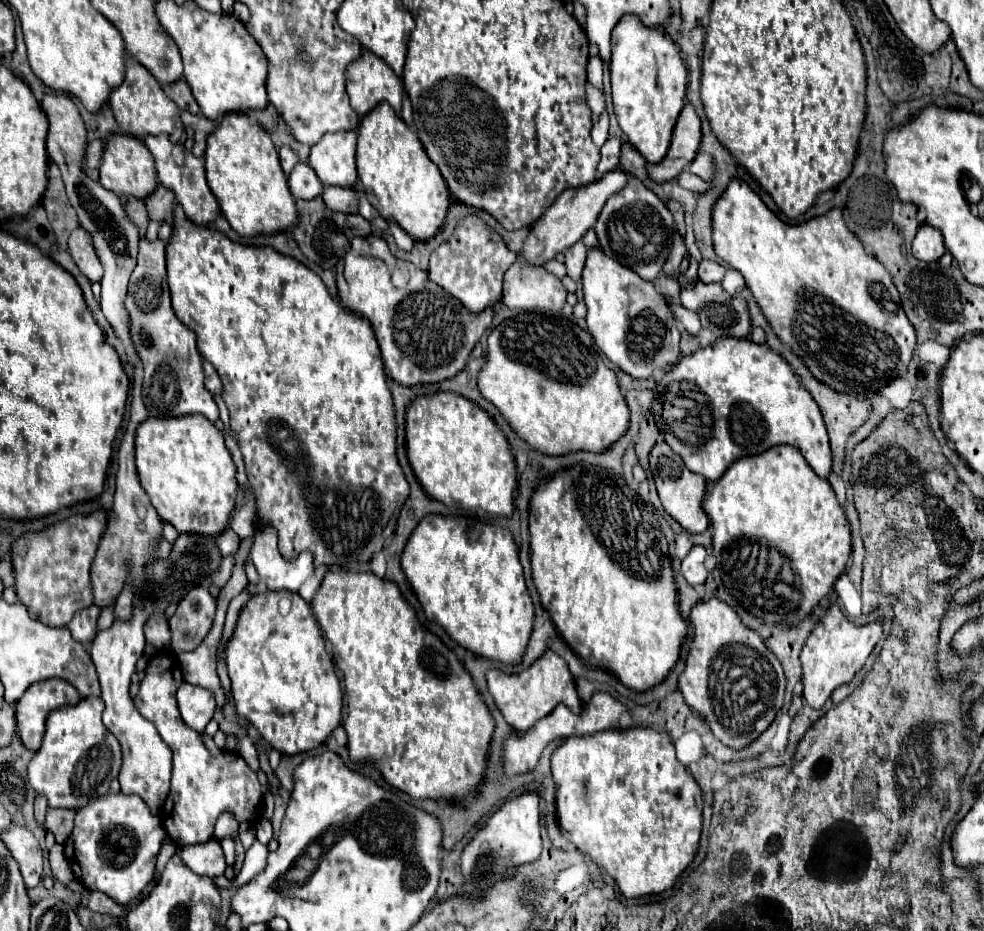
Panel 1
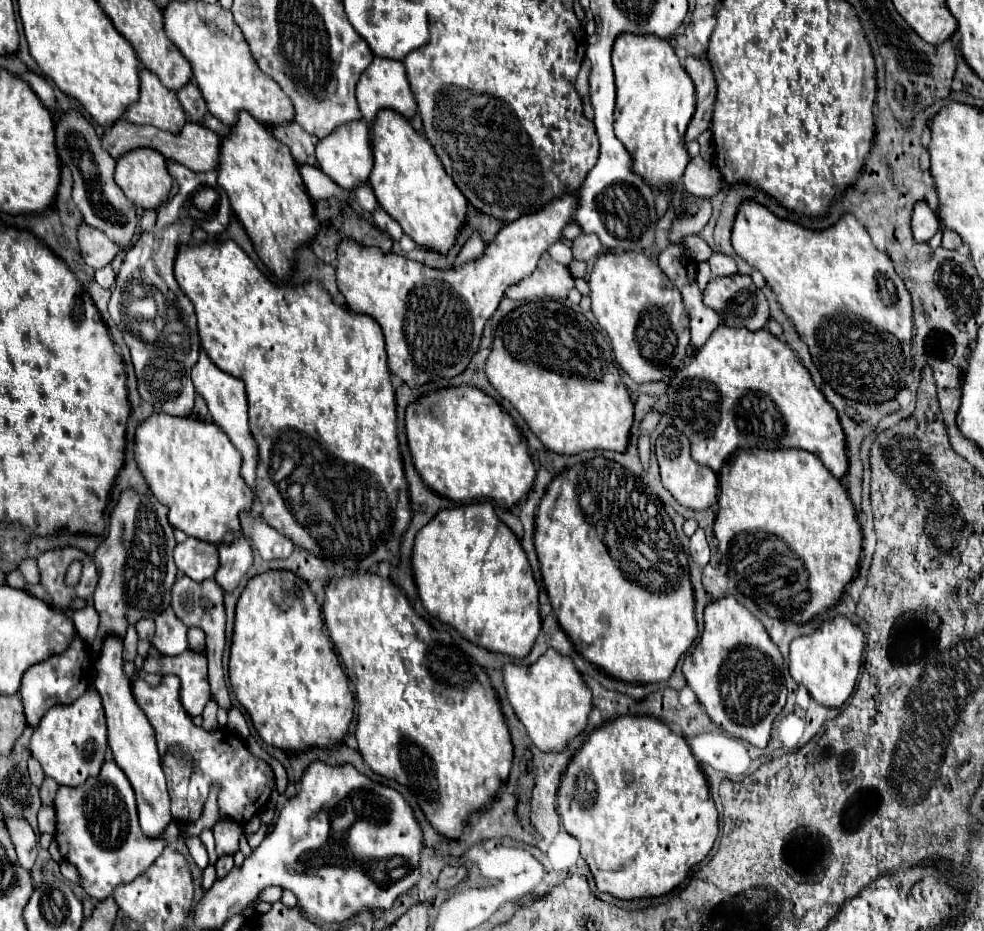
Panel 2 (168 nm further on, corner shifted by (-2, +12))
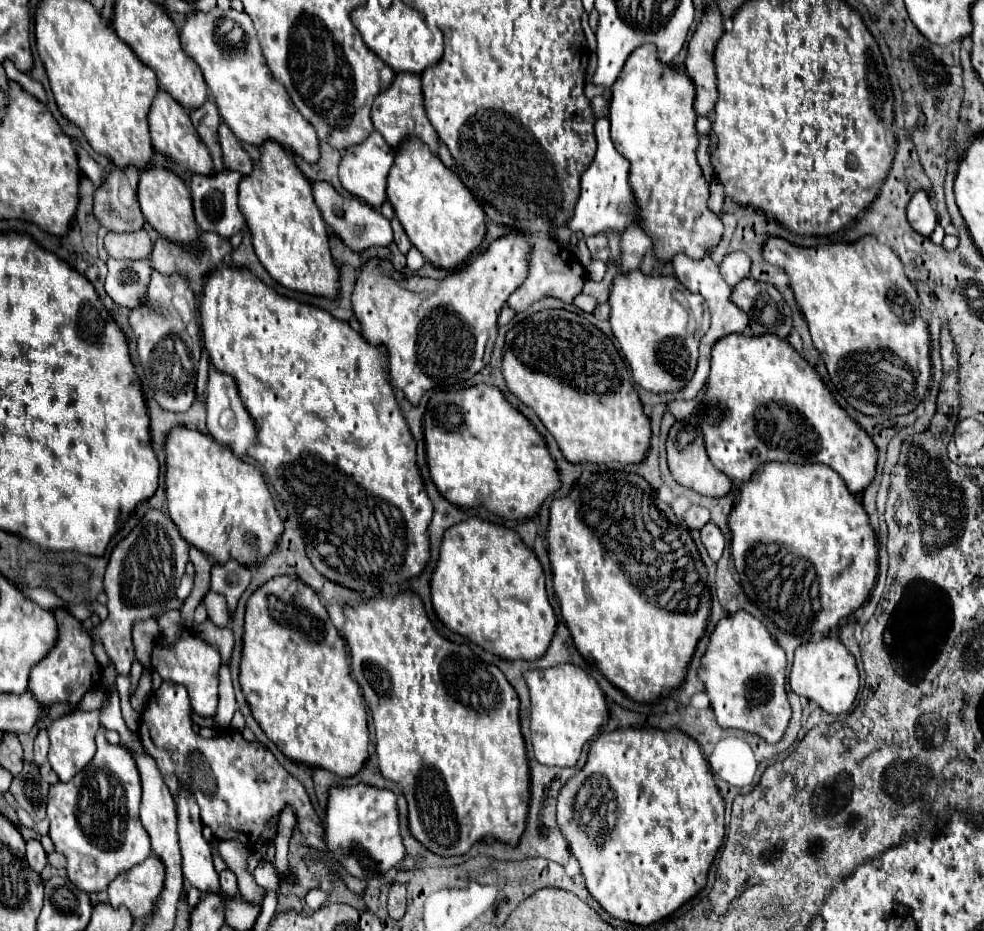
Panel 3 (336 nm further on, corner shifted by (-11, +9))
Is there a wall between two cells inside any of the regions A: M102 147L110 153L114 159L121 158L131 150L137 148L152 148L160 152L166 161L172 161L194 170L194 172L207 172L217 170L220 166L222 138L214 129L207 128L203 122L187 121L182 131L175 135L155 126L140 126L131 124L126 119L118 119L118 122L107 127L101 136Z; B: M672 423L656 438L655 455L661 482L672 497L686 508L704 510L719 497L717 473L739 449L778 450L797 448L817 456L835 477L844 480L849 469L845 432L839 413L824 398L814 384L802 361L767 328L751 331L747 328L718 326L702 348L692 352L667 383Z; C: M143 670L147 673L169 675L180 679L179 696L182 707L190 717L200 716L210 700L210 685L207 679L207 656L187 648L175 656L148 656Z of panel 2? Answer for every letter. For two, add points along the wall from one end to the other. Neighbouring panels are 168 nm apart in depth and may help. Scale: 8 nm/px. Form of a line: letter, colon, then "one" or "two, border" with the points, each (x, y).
A: one
B: two, border (671, 424), (688, 438), (691, 457), (695, 461), (707, 465), (716, 473)
C: one

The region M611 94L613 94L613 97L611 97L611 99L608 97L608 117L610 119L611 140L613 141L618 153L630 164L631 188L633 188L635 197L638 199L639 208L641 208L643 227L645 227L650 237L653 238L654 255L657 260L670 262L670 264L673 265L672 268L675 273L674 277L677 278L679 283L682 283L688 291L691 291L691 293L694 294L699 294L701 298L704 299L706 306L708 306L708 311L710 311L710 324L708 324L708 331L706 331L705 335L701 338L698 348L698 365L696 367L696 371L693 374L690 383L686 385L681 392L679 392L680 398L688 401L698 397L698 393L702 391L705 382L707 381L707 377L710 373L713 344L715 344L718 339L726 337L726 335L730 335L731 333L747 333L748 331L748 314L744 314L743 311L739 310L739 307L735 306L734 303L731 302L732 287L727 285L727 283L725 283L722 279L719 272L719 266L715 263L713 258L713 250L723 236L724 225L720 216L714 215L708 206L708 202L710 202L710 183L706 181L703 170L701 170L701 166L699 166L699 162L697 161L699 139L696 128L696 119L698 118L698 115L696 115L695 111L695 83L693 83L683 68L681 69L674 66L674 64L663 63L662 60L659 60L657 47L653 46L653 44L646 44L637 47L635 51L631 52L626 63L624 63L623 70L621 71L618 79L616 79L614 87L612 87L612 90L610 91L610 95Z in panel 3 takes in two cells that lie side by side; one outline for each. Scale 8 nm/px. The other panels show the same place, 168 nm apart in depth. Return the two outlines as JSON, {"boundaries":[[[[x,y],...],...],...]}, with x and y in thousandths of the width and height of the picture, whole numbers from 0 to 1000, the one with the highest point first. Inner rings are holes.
{"boundaries":[[[[664,47],[651,48],[641,56],[636,68],[634,68],[633,75],[631,76],[628,85],[626,85],[624,93],[620,98],[623,101],[621,106],[618,104],[618,126],[620,128],[620,145],[625,159],[628,164],[640,176],[640,197],[645,212],[648,214],[649,223],[651,223],[653,244],[658,247],[662,256],[664,256],[665,264],[664,270],[668,279],[673,281],[681,281],[685,274],[695,272],[704,278],[714,276],[720,270],[725,270],[728,262],[731,260],[736,250],[736,242],[732,232],[728,232],[723,228],[720,217],[722,217],[722,206],[720,197],[715,190],[714,183],[708,173],[708,159],[710,157],[710,149],[707,137],[707,124],[706,119],[706,89],[698,81],[697,76],[693,73],[685,71],[685,69],[674,68],[670,64],[668,50]]],[[[720,270],[714,276],[704,278],[695,272],[685,274],[681,278],[681,284],[684,285],[685,298],[689,300],[690,304],[696,307],[702,315],[710,316],[715,321],[720,334],[722,334],[722,348],[720,348],[720,356],[712,363],[709,374],[709,392],[704,402],[701,411],[690,421],[691,427],[694,430],[702,430],[709,426],[709,422],[713,420],[718,405],[722,401],[722,390],[724,386],[724,373],[730,364],[738,362],[743,358],[759,358],[760,356],[760,337],[756,337],[743,324],[744,308],[739,306],[734,300],[731,292],[731,286],[727,282],[725,277],[725,270]]]]}

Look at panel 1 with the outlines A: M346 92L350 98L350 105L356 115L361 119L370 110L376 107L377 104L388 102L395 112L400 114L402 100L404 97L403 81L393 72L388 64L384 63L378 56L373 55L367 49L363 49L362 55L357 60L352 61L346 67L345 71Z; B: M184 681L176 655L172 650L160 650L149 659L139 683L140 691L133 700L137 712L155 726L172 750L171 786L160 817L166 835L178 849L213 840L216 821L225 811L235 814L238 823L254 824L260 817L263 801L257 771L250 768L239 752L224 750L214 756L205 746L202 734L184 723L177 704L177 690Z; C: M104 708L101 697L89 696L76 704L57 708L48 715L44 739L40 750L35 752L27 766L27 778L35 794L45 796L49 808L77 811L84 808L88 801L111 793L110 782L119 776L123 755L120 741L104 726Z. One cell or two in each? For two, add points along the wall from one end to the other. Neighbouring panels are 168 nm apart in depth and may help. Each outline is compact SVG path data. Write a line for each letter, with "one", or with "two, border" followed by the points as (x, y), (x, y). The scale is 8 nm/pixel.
A: one
B: one
C: one

